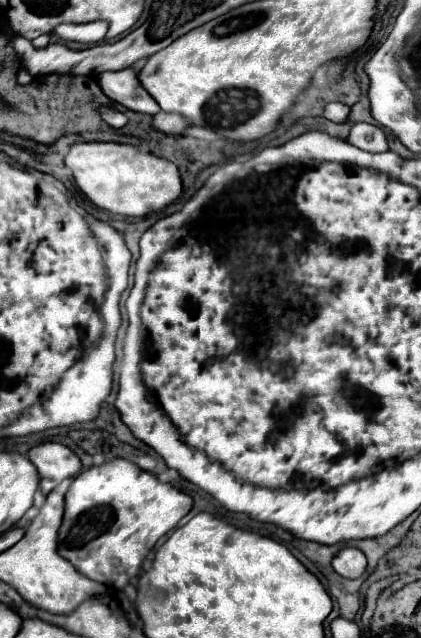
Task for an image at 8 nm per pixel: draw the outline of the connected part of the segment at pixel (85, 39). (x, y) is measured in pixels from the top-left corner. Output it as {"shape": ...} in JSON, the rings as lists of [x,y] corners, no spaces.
{"shape":[[[102,20],[84,24],[64,23],[54,27],[52,33],[66,41],[97,44],[105,39],[108,27],[108,23]]]}

